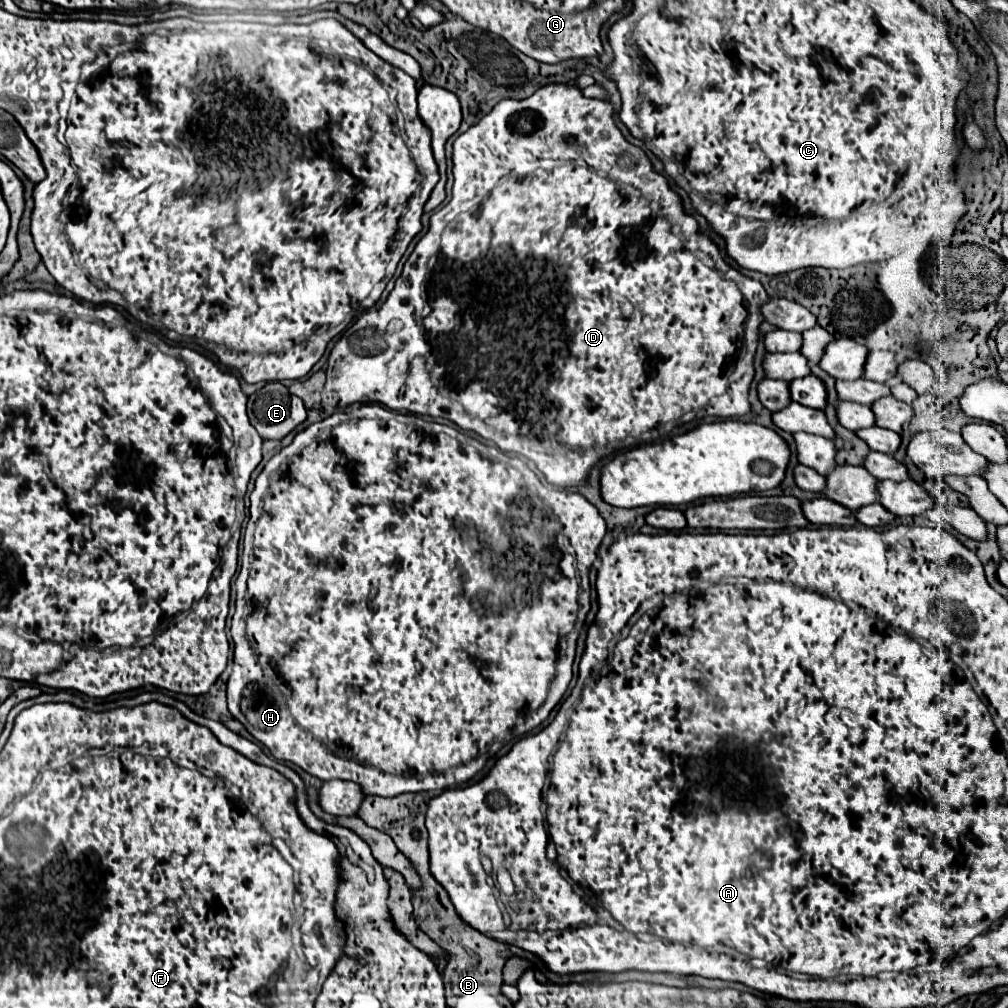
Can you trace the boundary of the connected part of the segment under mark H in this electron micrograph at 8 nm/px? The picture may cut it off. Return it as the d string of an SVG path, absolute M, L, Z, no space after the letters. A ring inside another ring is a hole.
M362 405L358 411L334 413L300 431L288 447L278 451L266 463L264 471L257 477L250 495L250 517L243 537L242 568L235 581L236 612L230 631L234 639L234 665L228 679L230 713L254 739L266 745L276 759L292 761L322 781L344 779L360 783L364 793L382 797L458 787L484 767L480 759L490 755L496 745L502 747L506 741L522 737L550 715L573 676L576 642L571 637L574 631L579 633L585 626L591 608L589 571L606 535L606 523L598 509L580 493L548 483L544 473L530 459L518 453L506 453L488 439L482 445L446 425L420 423L418 429L416 423L400 423L390 415L396 413L380 405ZM378 417L390 419L382 421ZM540 489L556 489L556 493L552 491L552 497L542 497ZM530 527L536 527L540 533L530 535ZM534 561L542 561L542 565L538 567Z

